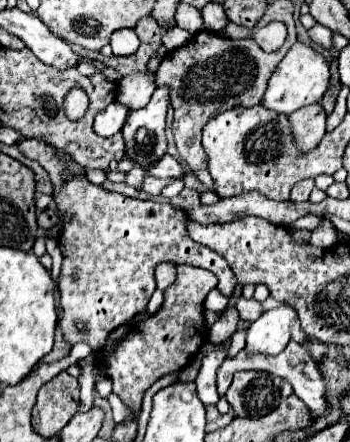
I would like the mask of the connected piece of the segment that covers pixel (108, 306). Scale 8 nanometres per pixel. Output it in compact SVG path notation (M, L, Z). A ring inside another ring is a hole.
M37 139L19 141L17 147L25 157L37 161L49 173L55 187L53 199L57 209L69 217L69 223L63 225L59 235L63 265L57 281L61 295L59 305L63 309L59 327L63 329L63 337L69 345L85 341L93 351L99 351L113 329L143 313L151 293L155 291L153 269L163 261L209 269L219 279L217 289L227 297L233 295L237 279L227 261L189 237L185 229L185 213L179 207L123 197L119 193L105 191L99 185L91 185L85 177L75 177L69 183L61 183L61 169L65 163L73 161L71 157ZM77 319L87 323L87 331L79 333L75 329Z

